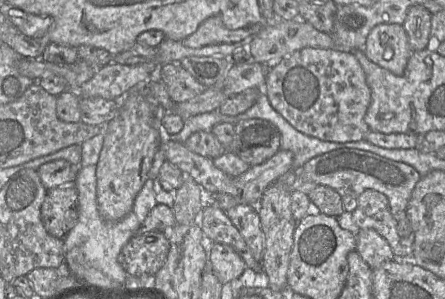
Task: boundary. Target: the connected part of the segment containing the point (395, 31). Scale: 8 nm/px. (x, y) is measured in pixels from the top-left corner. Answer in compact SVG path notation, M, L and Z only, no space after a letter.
M379 24L369 33L365 55L394 75L403 75L412 54L407 33L400 24Z

